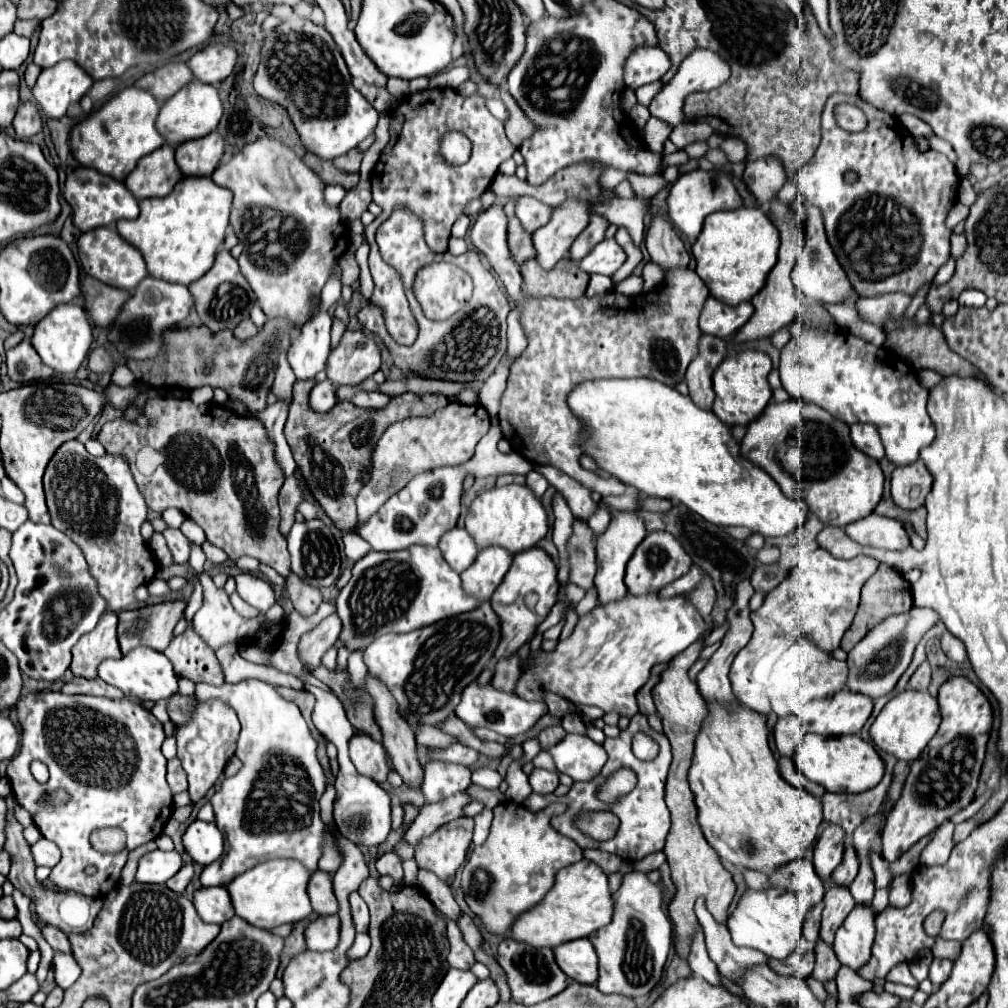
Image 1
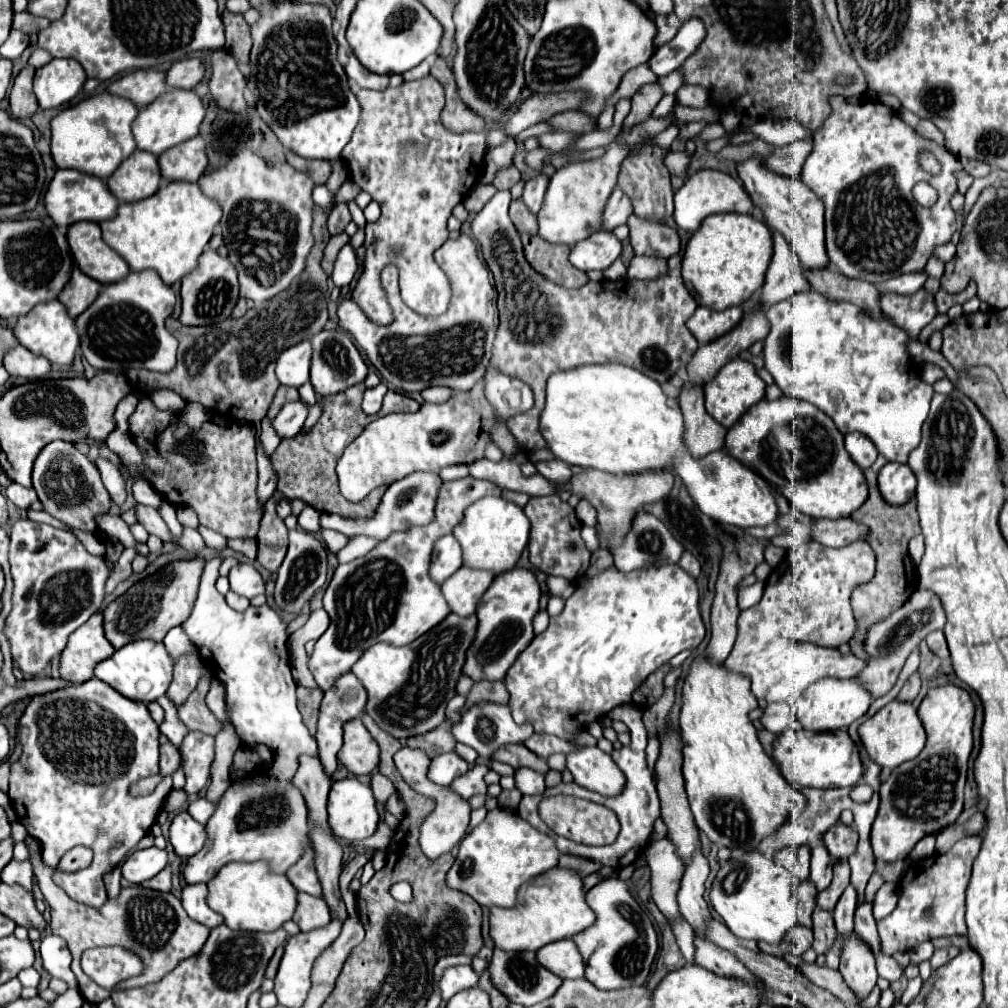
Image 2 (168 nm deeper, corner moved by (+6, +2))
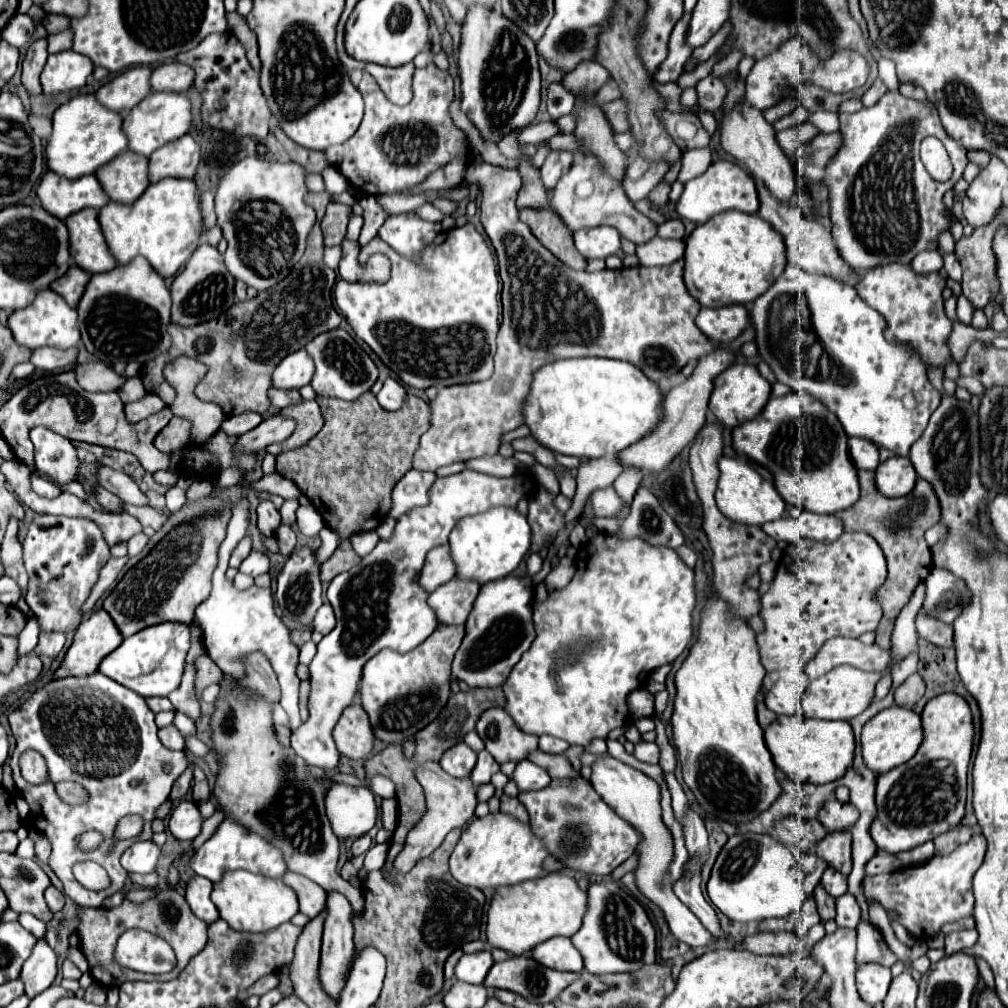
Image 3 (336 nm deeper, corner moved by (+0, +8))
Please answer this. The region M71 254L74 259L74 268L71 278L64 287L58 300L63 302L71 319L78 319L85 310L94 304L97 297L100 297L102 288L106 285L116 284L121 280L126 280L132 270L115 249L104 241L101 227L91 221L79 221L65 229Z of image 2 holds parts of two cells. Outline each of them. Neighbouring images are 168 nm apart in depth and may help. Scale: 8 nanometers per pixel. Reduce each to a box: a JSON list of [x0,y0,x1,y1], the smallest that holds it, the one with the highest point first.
[[65,221,132,284],[58,265,104,320]]

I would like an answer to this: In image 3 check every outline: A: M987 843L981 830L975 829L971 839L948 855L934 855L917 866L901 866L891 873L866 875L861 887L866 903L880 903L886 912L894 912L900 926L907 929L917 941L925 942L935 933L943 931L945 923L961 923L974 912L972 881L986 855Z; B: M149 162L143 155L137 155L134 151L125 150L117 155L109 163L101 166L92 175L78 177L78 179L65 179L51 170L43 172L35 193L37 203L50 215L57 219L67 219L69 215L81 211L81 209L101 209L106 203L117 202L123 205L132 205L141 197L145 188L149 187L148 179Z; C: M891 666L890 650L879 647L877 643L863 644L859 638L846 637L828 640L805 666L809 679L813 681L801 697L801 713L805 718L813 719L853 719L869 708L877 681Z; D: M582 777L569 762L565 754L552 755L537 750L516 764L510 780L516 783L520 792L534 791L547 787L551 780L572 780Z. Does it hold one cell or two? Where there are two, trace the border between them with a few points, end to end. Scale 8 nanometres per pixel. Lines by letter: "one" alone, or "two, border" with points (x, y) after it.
A: one
B: two, border (94, 173), (94, 177), (110, 201)
C: two, border (881, 674), (848, 664), (840, 664), (813, 679)
D: two, border (527, 760), (538, 764), (551, 779)

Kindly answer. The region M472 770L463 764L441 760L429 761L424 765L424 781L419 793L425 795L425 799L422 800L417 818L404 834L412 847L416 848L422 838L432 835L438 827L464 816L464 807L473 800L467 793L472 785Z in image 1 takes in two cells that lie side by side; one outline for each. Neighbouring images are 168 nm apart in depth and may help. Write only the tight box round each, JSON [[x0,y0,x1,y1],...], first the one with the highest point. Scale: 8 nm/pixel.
[[419,760,472,804],[404,791,472,848]]

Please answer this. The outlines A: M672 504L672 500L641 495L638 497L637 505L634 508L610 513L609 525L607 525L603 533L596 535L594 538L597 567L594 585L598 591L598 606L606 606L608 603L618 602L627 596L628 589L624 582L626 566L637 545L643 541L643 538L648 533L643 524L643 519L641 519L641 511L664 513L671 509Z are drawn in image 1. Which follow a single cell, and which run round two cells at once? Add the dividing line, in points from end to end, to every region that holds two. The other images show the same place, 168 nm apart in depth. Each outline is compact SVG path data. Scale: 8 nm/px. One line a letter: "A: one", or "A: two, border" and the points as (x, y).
A: one

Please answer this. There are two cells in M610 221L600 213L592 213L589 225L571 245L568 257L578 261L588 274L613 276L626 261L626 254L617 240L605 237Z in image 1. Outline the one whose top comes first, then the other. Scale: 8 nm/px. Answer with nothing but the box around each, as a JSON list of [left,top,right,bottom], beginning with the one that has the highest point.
[[568,213,610,262],[579,238,625,276]]

